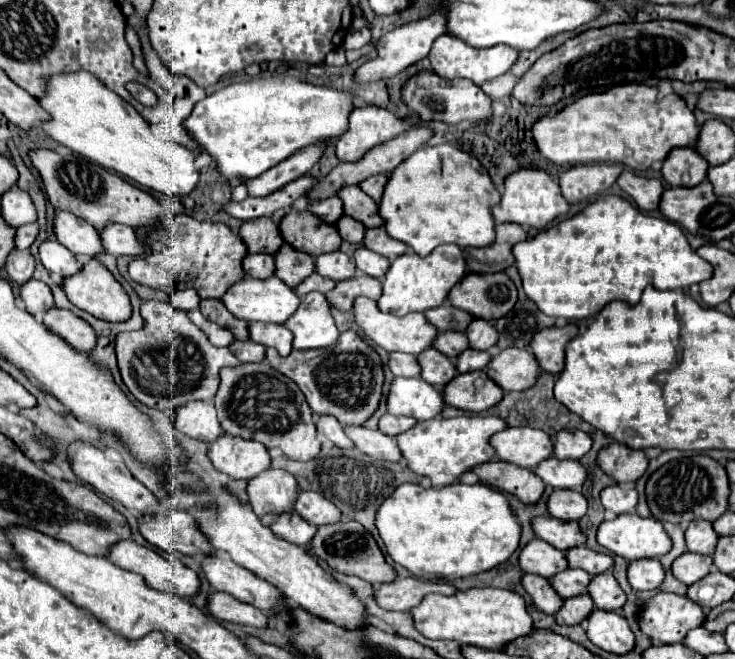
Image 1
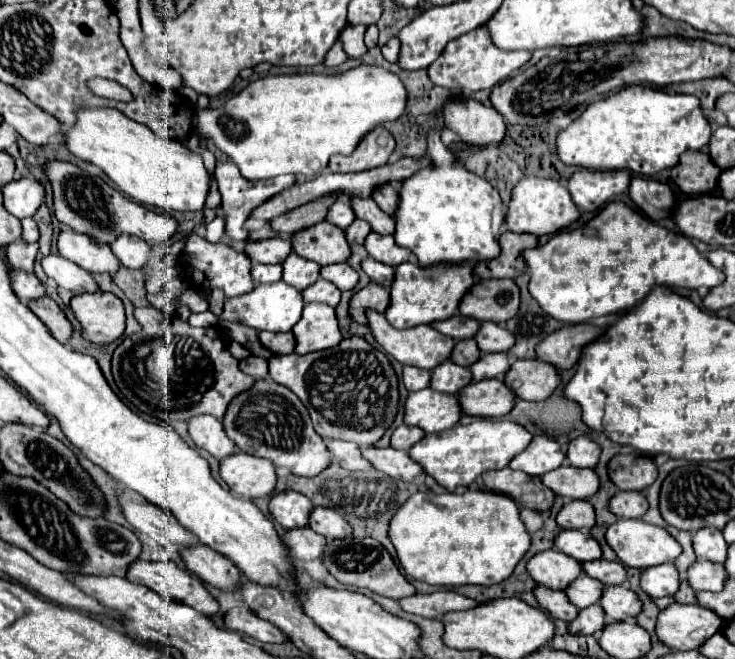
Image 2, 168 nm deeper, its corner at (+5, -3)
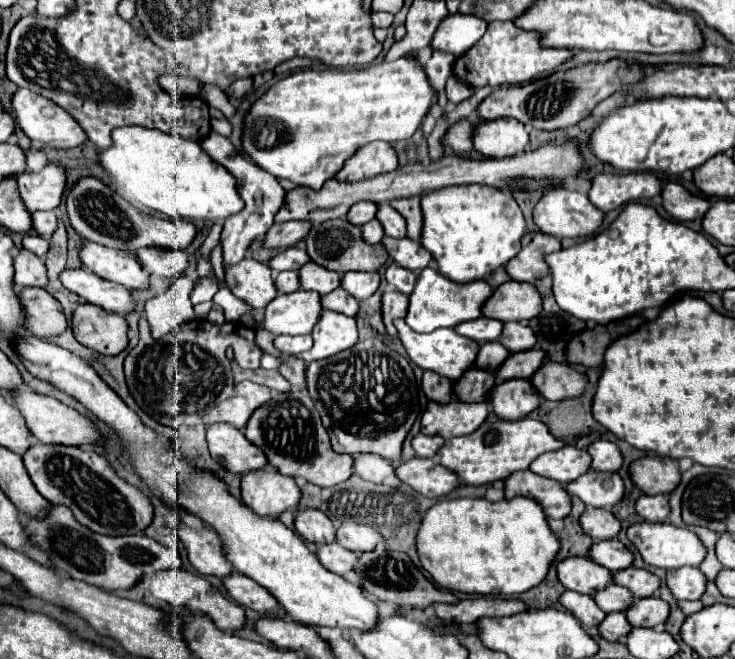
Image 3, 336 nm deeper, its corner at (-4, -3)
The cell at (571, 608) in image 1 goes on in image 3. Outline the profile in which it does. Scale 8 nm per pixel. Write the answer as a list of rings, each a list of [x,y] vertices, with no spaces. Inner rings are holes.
[[[612,612],[606,616],[606,620],[598,626],[600,634],[610,640],[610,642],[620,642],[622,638],[628,636],[628,632],[632,630],[632,626],[628,624],[628,618],[624,616],[624,612]]]

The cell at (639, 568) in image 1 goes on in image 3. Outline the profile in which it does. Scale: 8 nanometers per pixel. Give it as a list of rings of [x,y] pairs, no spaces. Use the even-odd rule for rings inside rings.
[[[684,566],[678,570],[670,570],[666,582],[676,600],[700,600],[706,592],[708,580],[698,568]]]

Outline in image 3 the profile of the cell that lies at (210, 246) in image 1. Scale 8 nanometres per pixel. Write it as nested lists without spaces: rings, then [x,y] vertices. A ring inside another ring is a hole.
[[[244,258],[240,264],[228,268],[226,284],[236,298],[248,302],[252,308],[266,308],[276,298],[272,270],[254,258]]]

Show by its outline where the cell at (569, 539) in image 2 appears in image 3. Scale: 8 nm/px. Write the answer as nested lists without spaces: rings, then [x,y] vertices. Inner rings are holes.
[[[598,540],[594,542],[590,550],[590,558],[606,566],[610,572],[620,572],[624,568],[630,568],[634,562],[634,554],[620,542],[620,540]]]

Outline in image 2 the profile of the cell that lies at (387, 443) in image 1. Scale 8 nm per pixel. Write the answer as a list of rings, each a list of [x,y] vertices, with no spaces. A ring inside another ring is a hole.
[[[371,446],[371,448],[361,450],[361,454],[363,454],[363,458],[367,458],[373,464],[373,468],[385,472],[391,478],[411,482],[417,474],[423,472],[423,468],[417,462],[413,462],[407,452],[395,450],[391,446],[389,448]]]

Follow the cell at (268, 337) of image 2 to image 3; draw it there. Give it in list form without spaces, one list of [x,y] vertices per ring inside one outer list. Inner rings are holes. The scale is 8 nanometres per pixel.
[[[276,336],[274,346],[290,356],[298,356],[312,348],[312,336]]]

